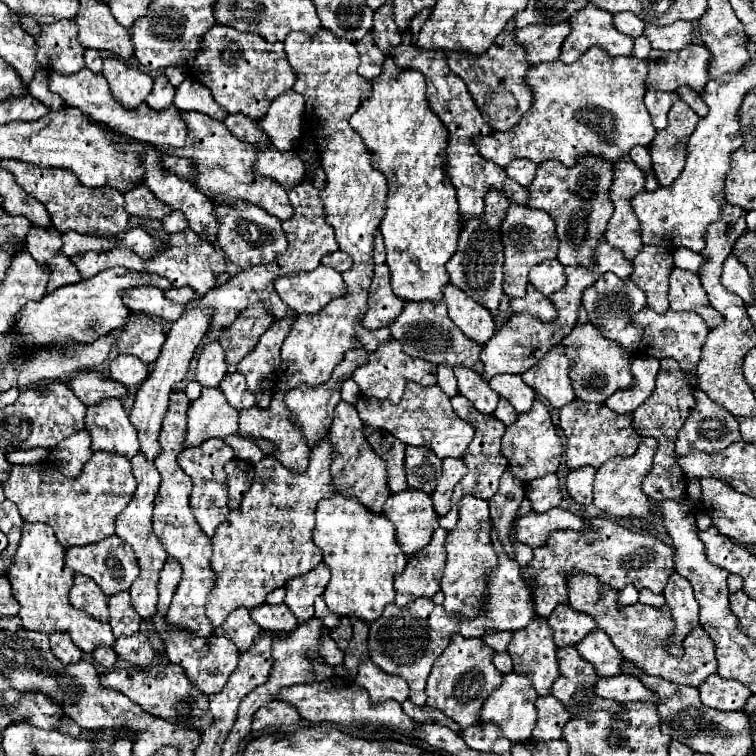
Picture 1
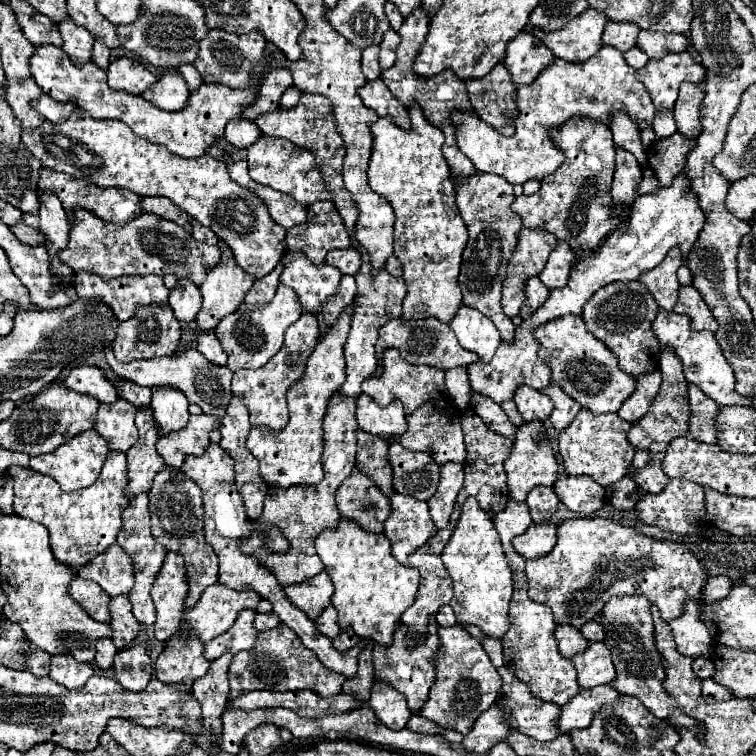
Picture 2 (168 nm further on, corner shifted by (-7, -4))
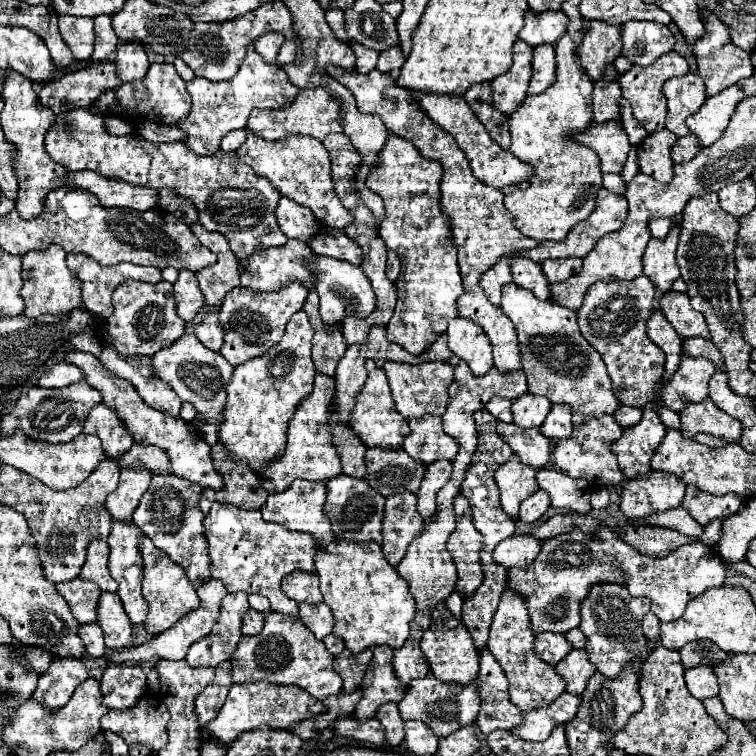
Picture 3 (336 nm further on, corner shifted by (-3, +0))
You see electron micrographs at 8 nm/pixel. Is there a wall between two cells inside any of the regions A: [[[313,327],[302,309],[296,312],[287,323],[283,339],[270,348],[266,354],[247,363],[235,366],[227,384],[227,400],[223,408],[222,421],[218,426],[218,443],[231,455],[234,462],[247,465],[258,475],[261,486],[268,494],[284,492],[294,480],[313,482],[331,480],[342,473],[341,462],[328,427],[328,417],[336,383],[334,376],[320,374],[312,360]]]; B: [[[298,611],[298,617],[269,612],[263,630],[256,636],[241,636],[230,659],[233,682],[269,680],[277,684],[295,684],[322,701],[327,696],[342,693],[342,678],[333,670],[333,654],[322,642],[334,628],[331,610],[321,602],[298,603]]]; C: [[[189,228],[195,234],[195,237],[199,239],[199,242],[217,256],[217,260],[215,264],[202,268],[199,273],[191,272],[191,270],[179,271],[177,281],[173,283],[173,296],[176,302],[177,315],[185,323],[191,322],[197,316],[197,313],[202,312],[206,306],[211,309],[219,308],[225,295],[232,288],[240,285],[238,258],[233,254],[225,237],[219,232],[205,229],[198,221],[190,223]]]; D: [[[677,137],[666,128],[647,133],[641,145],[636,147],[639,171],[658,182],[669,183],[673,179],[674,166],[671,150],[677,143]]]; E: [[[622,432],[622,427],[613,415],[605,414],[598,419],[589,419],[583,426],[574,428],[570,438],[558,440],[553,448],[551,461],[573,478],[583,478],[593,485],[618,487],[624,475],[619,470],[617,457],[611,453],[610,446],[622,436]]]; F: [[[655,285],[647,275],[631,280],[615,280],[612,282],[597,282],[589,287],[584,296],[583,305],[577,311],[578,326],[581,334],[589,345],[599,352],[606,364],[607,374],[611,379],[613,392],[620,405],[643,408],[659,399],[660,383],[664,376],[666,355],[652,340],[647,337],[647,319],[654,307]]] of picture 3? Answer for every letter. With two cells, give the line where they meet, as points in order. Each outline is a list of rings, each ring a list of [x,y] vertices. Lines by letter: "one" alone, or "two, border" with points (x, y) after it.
A: two, border (317, 372), (312, 391), (297, 405), (288, 421), (284, 451), (258, 474)
B: two, border (299, 616), (304, 625), (321, 641)
C: two, border (196, 273), (195, 277), (206, 305)
D: one
E: one
F: one

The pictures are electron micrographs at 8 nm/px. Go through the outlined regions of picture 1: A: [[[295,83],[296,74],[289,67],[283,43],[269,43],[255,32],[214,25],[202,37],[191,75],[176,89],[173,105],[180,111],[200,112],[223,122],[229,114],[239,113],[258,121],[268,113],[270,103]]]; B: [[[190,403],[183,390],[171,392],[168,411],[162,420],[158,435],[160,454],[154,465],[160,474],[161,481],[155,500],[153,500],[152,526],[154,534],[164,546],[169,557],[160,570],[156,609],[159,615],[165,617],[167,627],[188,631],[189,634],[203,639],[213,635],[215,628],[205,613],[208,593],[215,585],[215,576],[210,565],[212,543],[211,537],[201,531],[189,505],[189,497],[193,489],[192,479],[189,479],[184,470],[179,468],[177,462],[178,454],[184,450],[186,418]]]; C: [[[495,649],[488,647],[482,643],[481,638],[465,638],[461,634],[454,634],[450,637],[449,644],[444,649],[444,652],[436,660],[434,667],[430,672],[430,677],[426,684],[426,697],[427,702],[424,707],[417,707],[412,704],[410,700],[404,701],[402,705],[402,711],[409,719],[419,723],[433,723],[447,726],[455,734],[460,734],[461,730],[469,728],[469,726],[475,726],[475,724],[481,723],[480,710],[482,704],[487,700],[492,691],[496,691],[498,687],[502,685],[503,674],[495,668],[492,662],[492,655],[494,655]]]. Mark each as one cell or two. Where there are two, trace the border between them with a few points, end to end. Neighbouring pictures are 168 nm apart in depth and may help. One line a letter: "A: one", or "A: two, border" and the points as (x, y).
A: two, border (191, 74), (197, 81), (208, 88), (211, 96), (229, 113)
B: two, border (169, 557), (173, 557), (180, 564), (181, 576), (165, 616)
C: two, border (425, 705), (441, 710), (461, 729)

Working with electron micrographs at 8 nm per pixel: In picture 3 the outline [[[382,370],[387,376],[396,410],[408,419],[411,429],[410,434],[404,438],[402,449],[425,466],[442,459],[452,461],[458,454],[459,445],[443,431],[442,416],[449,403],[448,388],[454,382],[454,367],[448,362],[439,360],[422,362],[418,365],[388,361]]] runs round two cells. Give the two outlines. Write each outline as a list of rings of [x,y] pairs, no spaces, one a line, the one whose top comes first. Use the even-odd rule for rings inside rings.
[[[436,360],[412,365],[388,361],[382,370],[385,371],[396,410],[401,416],[407,419],[420,418],[426,414],[443,416],[449,403],[448,388],[454,382],[454,367],[448,362]]]
[[[426,414],[408,419],[410,434],[404,438],[402,449],[407,455],[427,466],[437,460],[452,461],[458,454],[457,441],[443,431],[441,416]]]

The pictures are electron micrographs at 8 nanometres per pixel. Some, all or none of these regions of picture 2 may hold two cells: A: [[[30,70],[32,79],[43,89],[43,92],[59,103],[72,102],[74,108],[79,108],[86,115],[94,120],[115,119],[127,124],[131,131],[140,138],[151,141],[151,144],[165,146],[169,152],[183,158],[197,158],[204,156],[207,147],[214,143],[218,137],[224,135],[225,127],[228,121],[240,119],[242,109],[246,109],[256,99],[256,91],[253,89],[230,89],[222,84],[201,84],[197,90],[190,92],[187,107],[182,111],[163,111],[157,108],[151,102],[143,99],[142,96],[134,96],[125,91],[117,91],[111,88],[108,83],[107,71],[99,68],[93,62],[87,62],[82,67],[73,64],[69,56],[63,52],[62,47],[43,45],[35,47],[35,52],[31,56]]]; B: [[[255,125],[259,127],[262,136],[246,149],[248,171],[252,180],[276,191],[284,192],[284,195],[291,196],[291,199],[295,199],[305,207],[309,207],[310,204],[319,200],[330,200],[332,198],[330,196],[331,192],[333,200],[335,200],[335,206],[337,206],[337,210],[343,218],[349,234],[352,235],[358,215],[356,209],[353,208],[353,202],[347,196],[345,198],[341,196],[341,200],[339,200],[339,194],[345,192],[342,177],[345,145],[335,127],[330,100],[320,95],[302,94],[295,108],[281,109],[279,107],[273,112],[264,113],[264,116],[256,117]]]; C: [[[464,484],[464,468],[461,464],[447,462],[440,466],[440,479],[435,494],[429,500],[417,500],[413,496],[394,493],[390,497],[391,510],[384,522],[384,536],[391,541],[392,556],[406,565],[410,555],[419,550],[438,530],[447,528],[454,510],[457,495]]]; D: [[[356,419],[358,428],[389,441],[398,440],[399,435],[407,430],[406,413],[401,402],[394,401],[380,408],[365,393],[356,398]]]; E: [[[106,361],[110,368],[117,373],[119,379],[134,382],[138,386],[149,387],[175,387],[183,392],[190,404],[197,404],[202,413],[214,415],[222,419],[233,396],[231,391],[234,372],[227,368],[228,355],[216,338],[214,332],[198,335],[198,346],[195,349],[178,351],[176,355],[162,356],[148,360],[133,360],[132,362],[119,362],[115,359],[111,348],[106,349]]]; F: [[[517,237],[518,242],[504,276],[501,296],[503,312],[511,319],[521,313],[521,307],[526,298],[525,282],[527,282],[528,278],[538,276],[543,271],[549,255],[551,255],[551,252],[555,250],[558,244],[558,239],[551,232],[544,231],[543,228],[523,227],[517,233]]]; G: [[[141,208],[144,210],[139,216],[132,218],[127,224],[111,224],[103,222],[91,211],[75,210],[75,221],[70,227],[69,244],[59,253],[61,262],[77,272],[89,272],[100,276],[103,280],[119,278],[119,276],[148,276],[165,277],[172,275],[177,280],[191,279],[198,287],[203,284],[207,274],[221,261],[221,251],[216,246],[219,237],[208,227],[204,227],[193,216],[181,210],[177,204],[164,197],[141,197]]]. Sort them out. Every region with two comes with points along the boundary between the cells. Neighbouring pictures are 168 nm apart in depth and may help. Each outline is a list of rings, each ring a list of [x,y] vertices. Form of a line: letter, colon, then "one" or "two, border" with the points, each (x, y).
A: one
B: two, border (262, 135), (282, 137), (307, 148), (315, 156), (322, 182), (329, 192)
C: two, border (426, 500), (430, 518), (438, 529)
D: one
E: two, border (196, 350), (208, 361), (226, 367)
F: one
G: two, border (144, 212), (156, 213), (165, 219), (174, 221), (200, 241), (215, 245)

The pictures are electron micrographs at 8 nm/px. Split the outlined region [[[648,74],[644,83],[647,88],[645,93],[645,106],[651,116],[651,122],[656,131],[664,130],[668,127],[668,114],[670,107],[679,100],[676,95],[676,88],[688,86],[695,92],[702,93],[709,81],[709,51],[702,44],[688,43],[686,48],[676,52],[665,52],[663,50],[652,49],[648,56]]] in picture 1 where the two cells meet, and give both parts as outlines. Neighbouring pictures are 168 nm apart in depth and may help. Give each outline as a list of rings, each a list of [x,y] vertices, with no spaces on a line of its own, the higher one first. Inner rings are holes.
[[[688,43],[686,48],[676,52],[652,49],[647,61],[648,74],[646,74],[644,83],[645,88],[652,88],[652,91],[672,92],[686,85],[695,92],[702,93],[708,84],[709,51],[702,44]]]
[[[647,88],[644,100],[654,129],[666,129],[670,107],[679,100],[676,92],[652,91],[652,88]]]

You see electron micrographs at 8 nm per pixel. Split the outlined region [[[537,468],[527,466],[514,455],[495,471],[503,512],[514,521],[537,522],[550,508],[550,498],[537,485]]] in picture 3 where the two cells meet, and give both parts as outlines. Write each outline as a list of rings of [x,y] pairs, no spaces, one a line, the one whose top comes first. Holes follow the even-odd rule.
[[[516,455],[511,456],[509,461],[495,471],[501,509],[514,521],[519,520],[521,502],[540,489],[536,473],[537,468],[522,464]]]
[[[539,489],[532,496],[521,502],[519,520],[527,524],[537,522],[548,511],[547,509],[550,506],[549,495]]]

